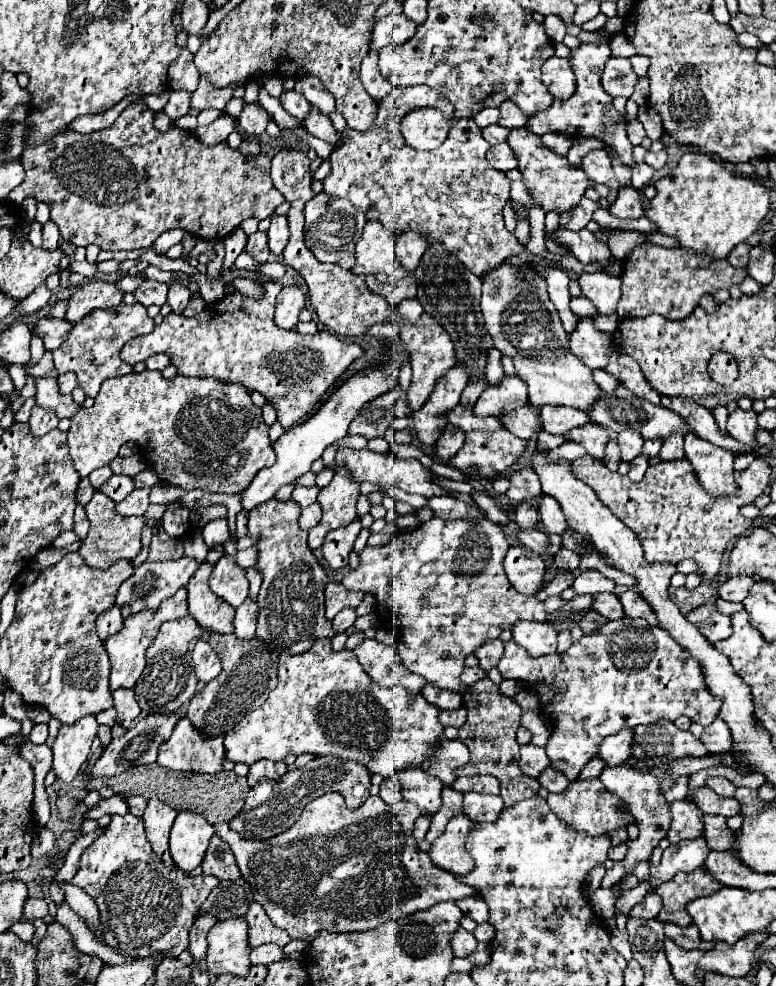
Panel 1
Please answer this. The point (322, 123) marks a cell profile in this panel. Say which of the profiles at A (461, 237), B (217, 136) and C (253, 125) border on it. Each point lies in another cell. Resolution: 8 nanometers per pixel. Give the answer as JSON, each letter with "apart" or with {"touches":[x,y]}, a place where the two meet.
{"A":{"touches":[339,141]},"B":"apart","C":"apart"}

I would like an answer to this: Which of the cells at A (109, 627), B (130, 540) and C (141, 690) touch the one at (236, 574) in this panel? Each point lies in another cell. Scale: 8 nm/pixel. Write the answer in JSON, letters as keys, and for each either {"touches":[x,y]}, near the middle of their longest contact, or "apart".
{"A":"apart","B":"apart","C":"apart"}

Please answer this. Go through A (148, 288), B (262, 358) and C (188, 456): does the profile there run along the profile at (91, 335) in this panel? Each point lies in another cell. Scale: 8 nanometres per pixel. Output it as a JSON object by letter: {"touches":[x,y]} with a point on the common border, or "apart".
{"A":{"touches":[141,304]},"B":{"touches":[128,341]},"C":{"touches":[110,378]}}

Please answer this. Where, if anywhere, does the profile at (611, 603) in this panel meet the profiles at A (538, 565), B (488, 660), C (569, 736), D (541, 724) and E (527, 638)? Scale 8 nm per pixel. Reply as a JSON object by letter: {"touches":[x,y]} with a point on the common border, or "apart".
{"A":"apart","B":"apart","C":{"touches":[616,619]},"D":"apart","E":"apart"}

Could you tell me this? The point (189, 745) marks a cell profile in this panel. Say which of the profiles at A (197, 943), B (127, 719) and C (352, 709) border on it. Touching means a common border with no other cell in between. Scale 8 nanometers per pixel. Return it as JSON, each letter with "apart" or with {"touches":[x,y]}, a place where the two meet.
{"A":"apart","B":"apart","C":{"touches":[224,746]}}

